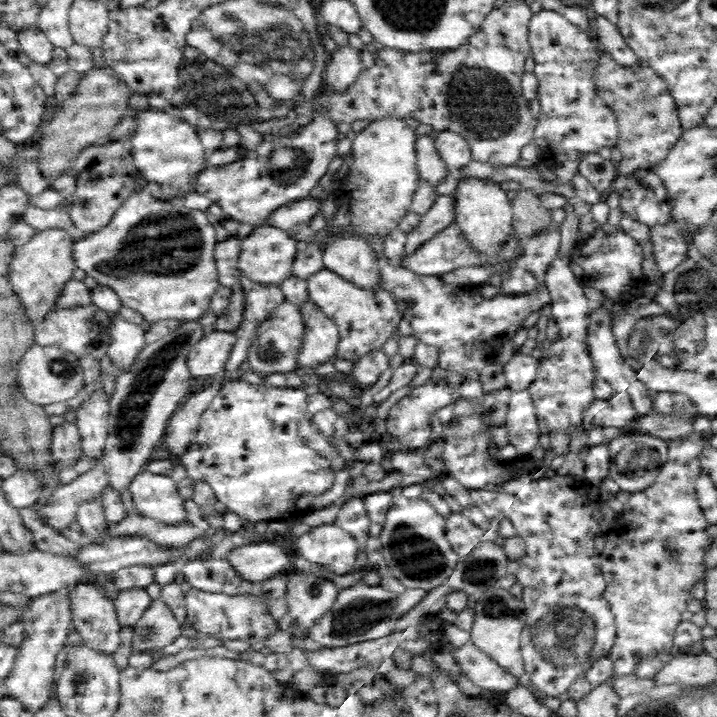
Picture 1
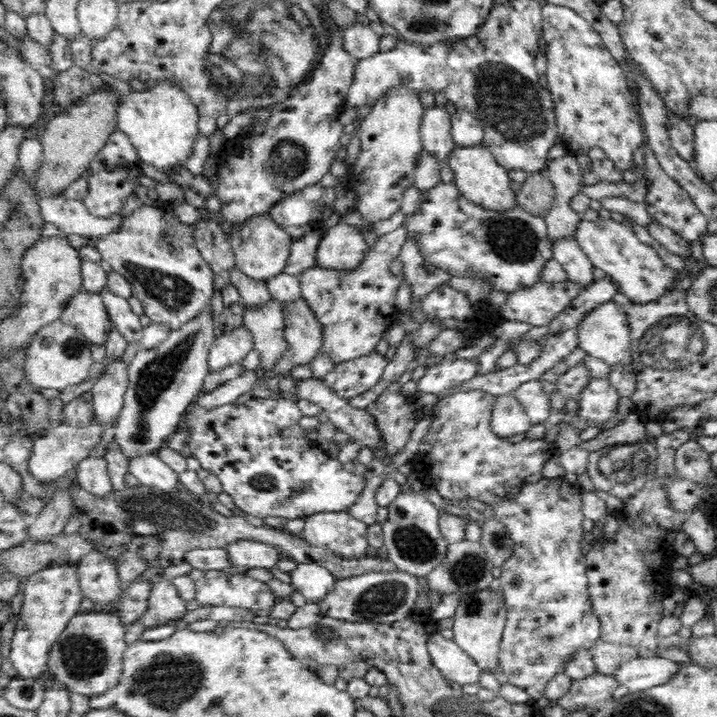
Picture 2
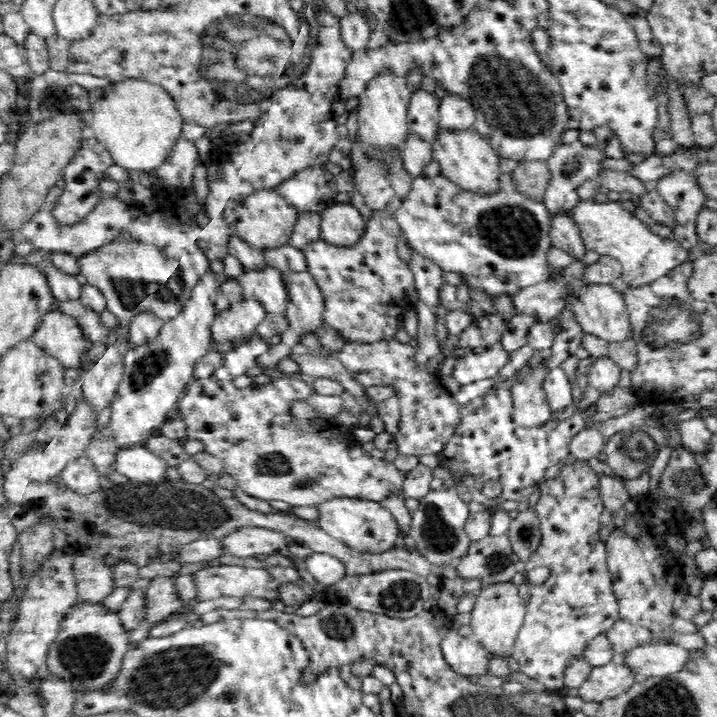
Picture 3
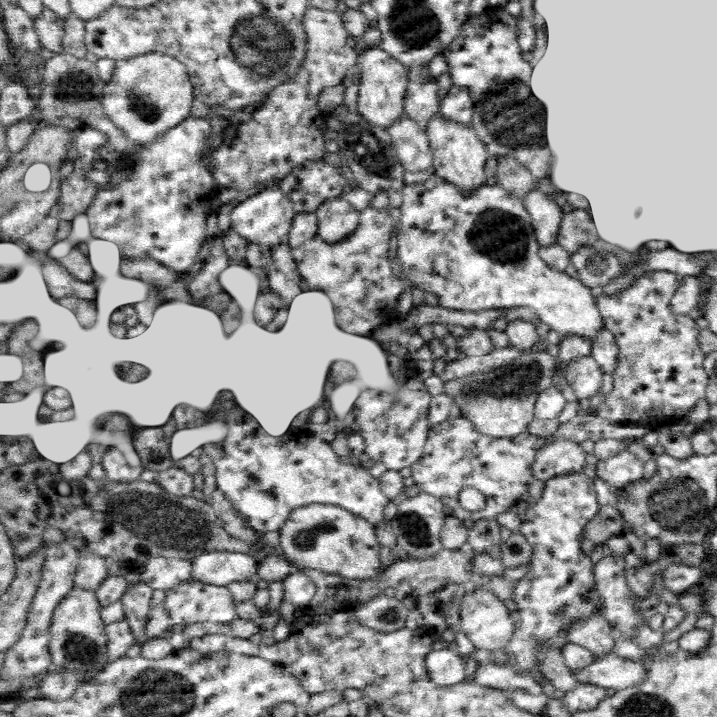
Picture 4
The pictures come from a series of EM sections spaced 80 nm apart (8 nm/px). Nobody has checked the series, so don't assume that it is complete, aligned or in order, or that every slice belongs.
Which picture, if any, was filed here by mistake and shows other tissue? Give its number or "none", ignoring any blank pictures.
none

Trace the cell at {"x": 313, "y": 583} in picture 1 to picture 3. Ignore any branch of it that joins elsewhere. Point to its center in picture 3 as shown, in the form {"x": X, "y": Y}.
{"x": 326, "y": 569}

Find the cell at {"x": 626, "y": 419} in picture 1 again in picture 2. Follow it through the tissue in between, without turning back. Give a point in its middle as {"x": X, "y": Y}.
{"x": 600, "y": 402}

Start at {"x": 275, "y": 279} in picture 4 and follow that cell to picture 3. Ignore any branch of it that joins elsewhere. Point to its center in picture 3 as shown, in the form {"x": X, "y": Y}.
{"x": 308, "y": 301}

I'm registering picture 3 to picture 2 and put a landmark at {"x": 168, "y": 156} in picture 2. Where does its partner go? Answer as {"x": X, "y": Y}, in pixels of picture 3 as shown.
{"x": 152, "y": 164}

